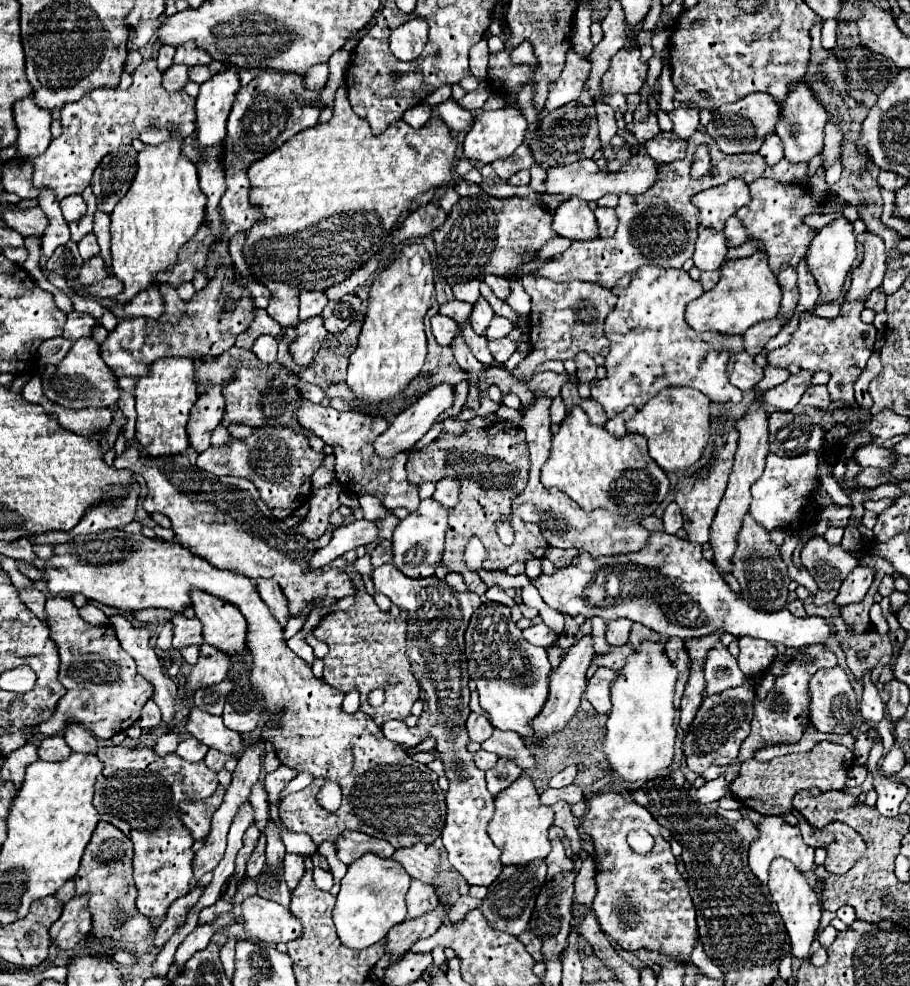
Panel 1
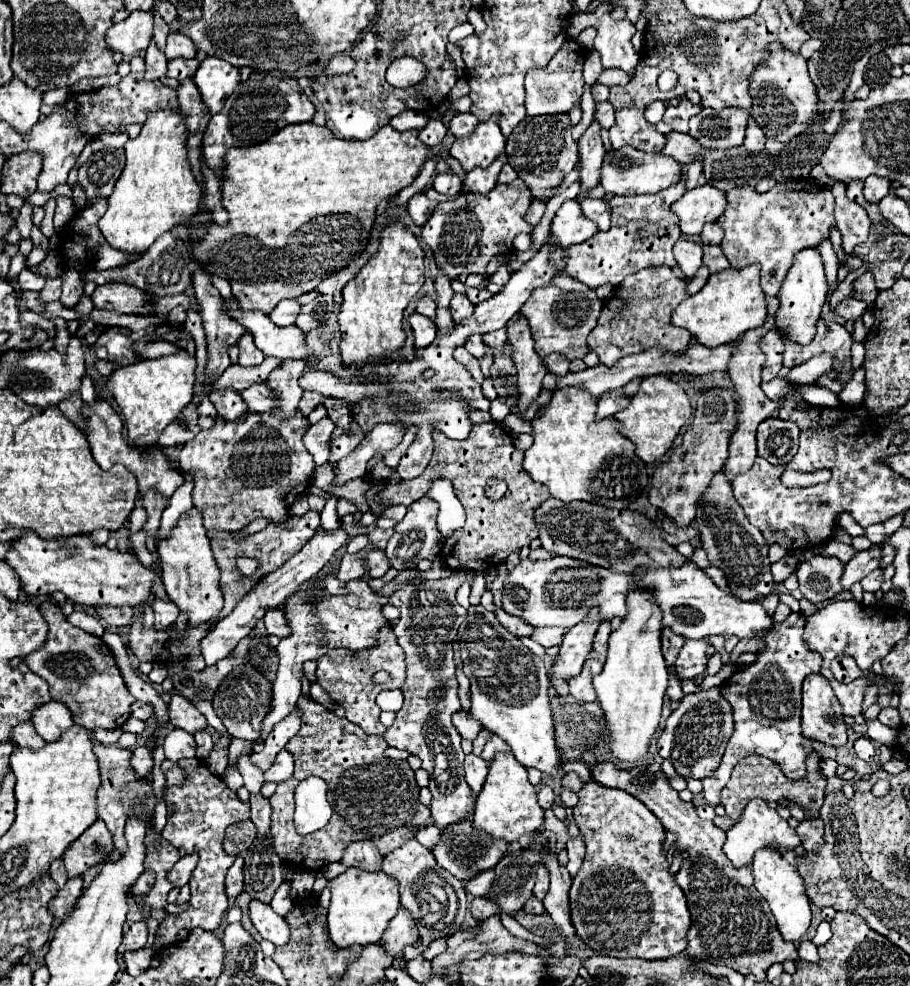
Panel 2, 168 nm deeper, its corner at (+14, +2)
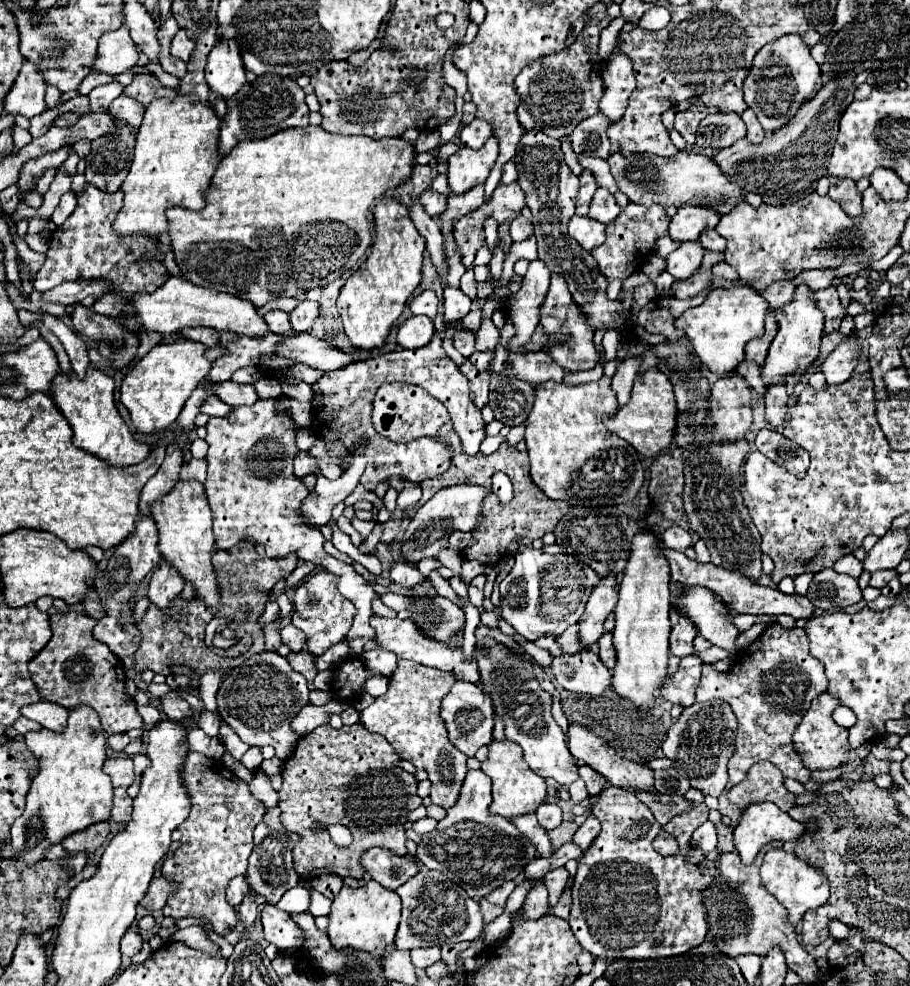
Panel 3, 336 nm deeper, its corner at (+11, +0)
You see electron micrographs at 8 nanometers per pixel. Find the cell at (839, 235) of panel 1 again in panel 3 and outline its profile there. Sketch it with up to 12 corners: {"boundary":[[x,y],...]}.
{"boundary":[[797,287],[775,315],[779,331],[761,377],[787,383],[819,355],[823,315]]}

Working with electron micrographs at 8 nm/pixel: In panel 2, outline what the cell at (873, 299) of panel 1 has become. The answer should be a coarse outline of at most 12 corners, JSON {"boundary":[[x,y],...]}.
{"boundary":[[856,297],[844,299],[834,311],[856,321],[864,315],[866,303]]}

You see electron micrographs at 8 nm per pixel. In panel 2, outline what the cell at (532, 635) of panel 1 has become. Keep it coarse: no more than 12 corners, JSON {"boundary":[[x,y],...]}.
{"boundary":[[534,627],[530,639],[542,647],[562,643],[566,629]]}

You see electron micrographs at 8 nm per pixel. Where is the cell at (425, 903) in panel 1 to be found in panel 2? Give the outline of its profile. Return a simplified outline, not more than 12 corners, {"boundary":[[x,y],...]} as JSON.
{"boundary":[[398,909],[382,935],[384,947],[402,957],[404,945],[414,945],[418,929],[412,913]]}

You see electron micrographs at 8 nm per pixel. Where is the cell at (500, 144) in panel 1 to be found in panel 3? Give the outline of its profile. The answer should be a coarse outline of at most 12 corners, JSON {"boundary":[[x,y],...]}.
{"boundary":[[497,139],[449,157],[449,189],[461,195],[485,183]]}

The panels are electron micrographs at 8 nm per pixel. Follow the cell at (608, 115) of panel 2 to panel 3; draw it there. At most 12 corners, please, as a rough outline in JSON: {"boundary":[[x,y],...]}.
{"boundary":[[601,113],[569,135],[585,157],[609,157],[607,123]]}

